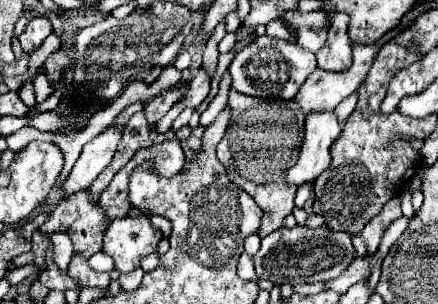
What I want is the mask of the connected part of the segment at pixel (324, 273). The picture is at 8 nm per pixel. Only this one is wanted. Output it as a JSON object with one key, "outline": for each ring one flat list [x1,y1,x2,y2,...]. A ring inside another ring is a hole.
{"outline":[[296,225,294,229,280,227,276,233,270,233,268,237,262,239,260,251,254,255,256,275,276,285,284,283,304,285,316,281,330,281,340,273,344,273,344,269,350,265,352,259,356,259,352,235,326,227,310,229,302,225]]}

